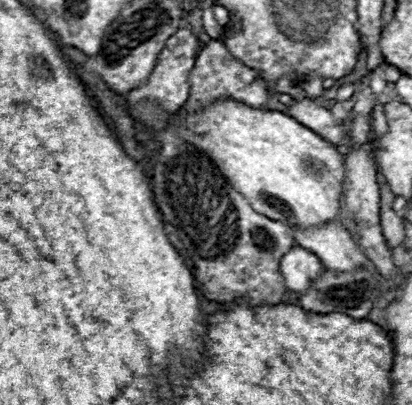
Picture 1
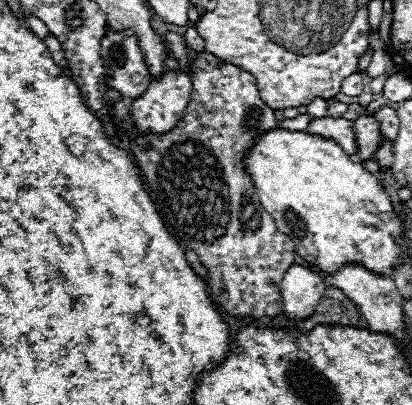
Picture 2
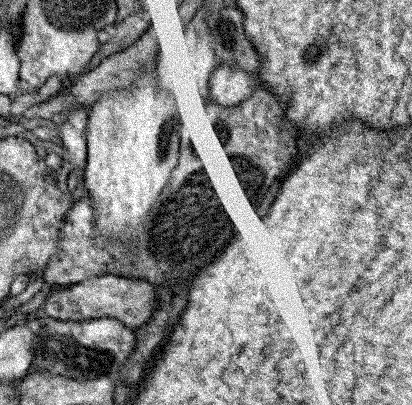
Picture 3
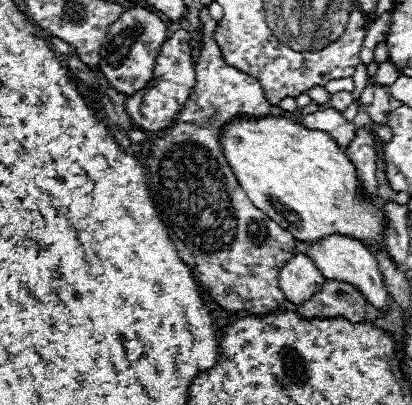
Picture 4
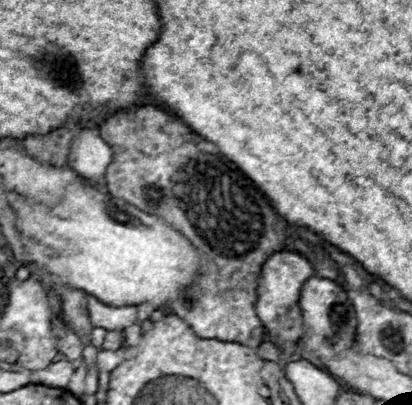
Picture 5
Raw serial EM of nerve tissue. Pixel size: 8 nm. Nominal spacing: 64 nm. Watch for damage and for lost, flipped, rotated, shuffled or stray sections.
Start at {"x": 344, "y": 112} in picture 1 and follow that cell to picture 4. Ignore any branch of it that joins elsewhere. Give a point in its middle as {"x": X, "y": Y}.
{"x": 360, "y": 79}

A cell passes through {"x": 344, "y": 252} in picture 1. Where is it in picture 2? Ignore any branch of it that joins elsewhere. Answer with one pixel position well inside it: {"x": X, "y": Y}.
{"x": 379, "y": 301}

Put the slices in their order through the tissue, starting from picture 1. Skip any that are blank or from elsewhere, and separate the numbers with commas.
1, 3, 4, 5, 2

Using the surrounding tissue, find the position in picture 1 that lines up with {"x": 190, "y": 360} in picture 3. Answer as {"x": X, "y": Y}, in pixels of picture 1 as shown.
{"x": 73, "y": 127}

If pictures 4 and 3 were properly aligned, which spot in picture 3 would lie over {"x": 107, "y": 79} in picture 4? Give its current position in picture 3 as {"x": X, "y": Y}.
{"x": 128, "y": 354}

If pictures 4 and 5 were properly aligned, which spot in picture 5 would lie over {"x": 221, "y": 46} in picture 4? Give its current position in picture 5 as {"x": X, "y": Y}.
{"x": 243, "y": 355}

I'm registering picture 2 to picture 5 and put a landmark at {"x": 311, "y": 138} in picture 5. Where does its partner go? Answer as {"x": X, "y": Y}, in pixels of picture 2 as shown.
{"x": 86, "y": 230}

